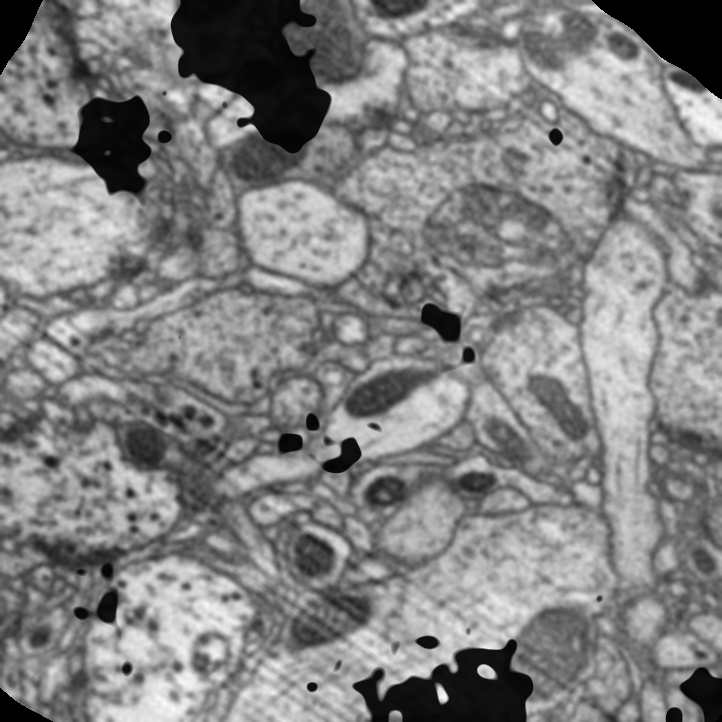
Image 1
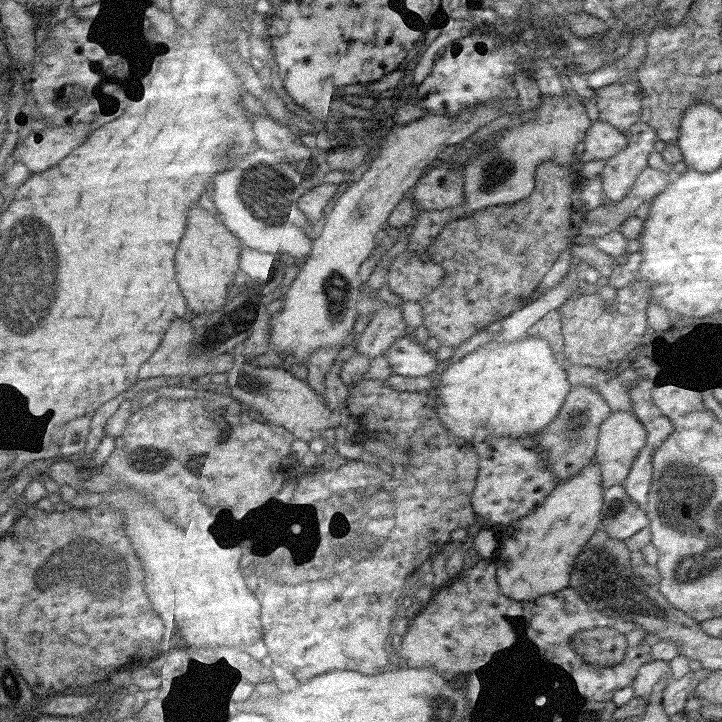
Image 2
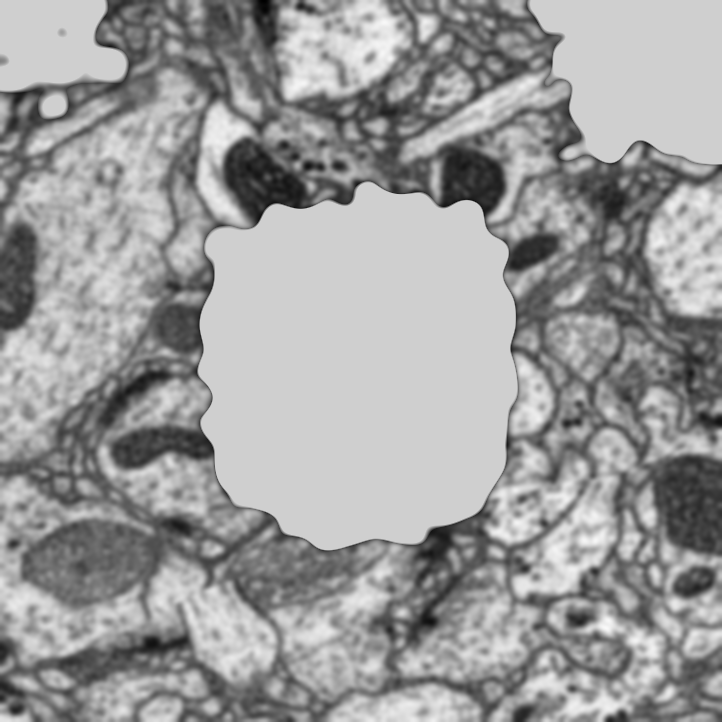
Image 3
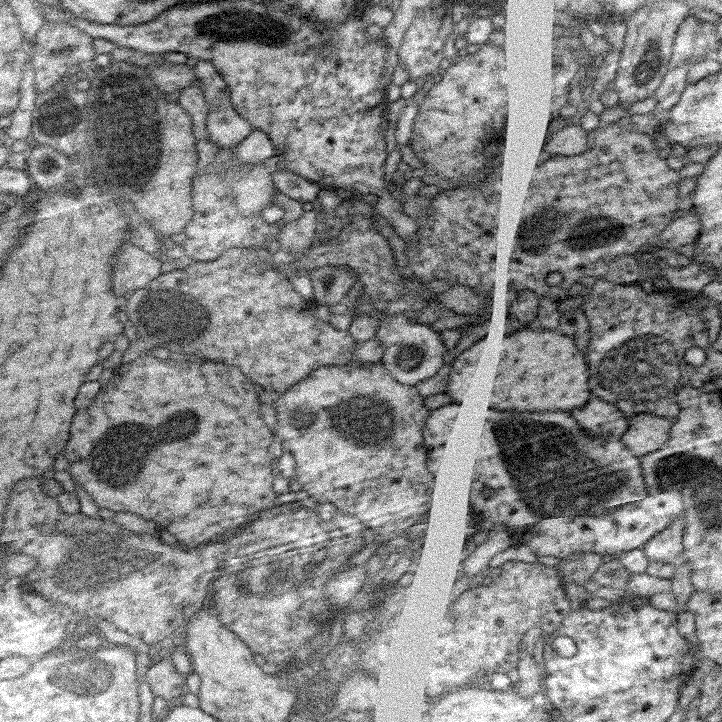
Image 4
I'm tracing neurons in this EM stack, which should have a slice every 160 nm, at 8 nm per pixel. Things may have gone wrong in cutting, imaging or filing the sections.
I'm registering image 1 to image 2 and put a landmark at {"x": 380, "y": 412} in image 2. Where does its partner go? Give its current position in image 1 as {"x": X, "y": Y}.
{"x": 392, "y": 298}

